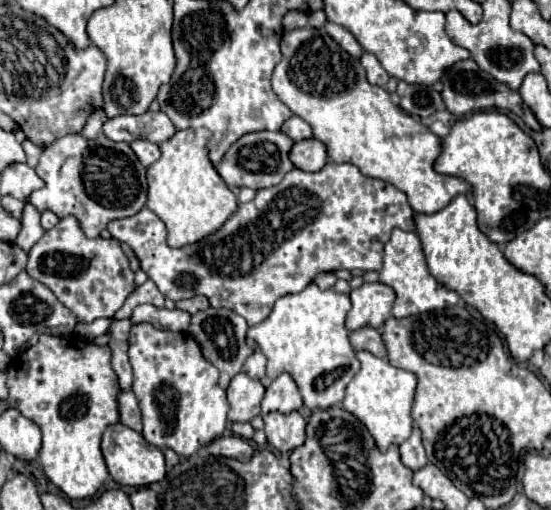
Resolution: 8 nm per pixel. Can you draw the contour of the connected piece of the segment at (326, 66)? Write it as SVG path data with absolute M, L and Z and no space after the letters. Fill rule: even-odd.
M303 27L283 33L281 61L271 83L275 95L311 125L315 139L325 143L329 161L353 163L363 175L405 191L415 213L437 213L456 195L471 192L463 179L439 175L433 169L437 155L441 155L439 137L393 105L385 89L369 85L359 59L341 51L323 29Z

